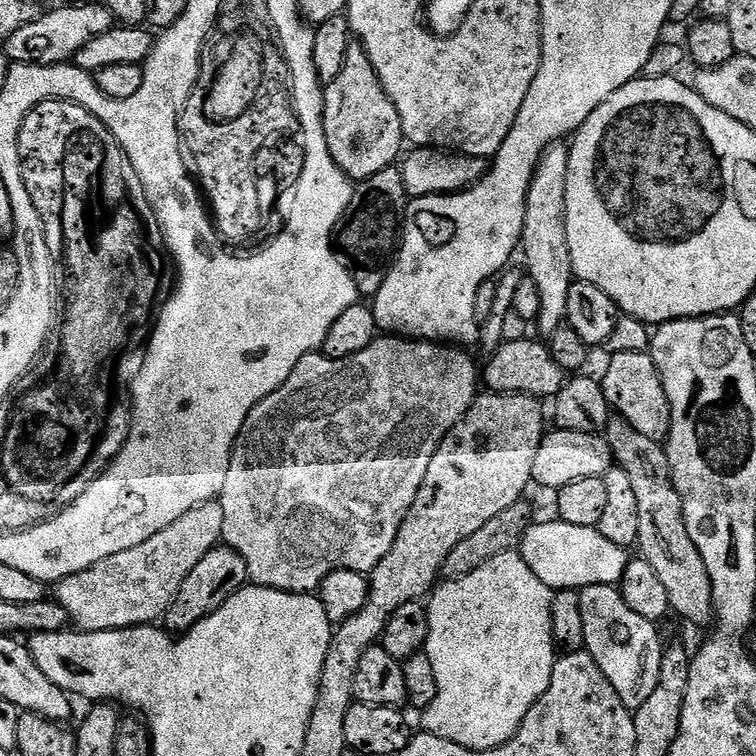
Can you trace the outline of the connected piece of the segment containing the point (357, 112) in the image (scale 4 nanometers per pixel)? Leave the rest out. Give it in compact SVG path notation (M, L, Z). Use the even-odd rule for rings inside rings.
M352 43L346 54L346 66L324 88L324 133L332 147L332 157L353 182L369 180L374 174L393 167L405 151L402 118L359 43Z

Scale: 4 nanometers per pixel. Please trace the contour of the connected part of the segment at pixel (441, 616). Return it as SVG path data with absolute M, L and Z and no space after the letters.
M519 551L498 554L470 574L445 579L431 593L427 601L430 634L426 651L438 674L438 698L423 713L423 731L479 752L502 746L515 736L530 709L546 694L556 669L553 595L553 589L538 578Z

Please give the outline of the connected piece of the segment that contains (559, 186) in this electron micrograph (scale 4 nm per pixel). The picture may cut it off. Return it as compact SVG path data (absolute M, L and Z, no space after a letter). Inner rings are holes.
M553 146L548 149L540 162L532 180L526 222L522 256L528 259L527 275L538 286L542 306L538 317L538 328L551 338L568 319L568 299L574 283L570 238L568 237L568 156L569 149L564 146Z

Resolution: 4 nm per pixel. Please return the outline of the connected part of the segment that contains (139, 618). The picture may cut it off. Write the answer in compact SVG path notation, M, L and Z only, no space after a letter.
M219 502L203 504L201 508L190 510L186 514L182 514L182 518L178 518L178 522L170 522L170 526L166 526L166 530L158 530L158 534L154 534L154 538L146 538L146 542L133 546L131 550L122 550L122 554L110 554L110 558L106 558L102 562L98 562L94 566L90 566L90 570L84 570L73 576L67 576L64 580L59 581L54 588L55 599L59 600L61 606L67 610L69 617L73 620L75 627L81 632L105 632L111 628L138 628L141 624L155 625L156 620L165 615L168 609L172 607L172 603L176 600L178 590L182 590L182 582L186 582L186 578L190 578L190 570L194 570L194 566L198 566L198 562L202 562L202 558L206 558L206 554L210 554L212 548L217 547L224 538L224 510Z

